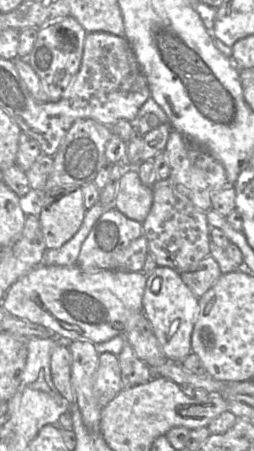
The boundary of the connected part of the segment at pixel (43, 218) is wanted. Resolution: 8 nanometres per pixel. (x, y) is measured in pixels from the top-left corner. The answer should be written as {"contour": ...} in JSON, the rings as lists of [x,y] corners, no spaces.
{"contour":[[[57,186],[46,191],[38,216],[48,249],[60,248],[80,229],[86,208],[82,186]]]}

